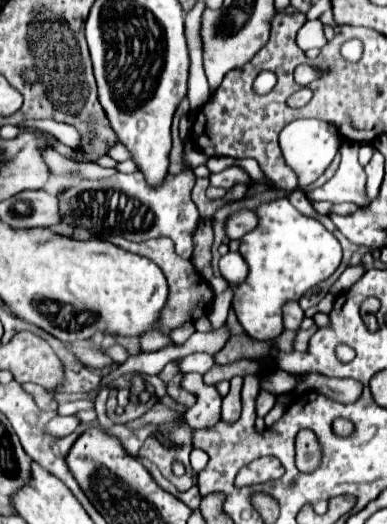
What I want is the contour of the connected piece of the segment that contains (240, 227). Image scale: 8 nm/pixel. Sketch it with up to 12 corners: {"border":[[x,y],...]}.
{"border":[[251,210],[233,212],[225,220],[225,232],[239,240],[257,226]]}

